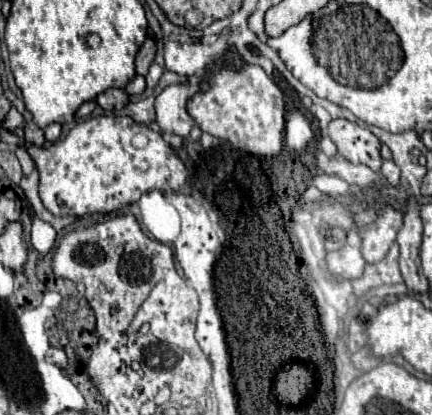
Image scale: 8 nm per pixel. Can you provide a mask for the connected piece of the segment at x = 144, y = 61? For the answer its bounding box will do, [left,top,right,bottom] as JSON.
[137,37,157,75]

